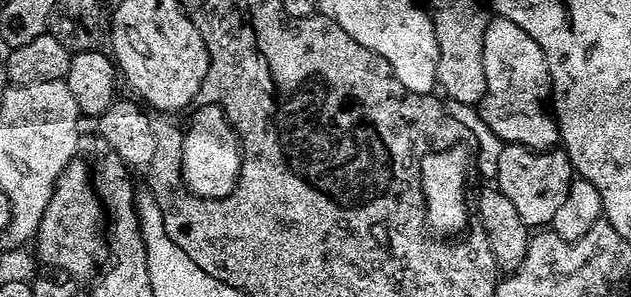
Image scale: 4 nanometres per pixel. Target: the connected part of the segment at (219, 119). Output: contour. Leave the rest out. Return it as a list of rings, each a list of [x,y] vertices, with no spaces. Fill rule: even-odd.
[[[200,104],[182,134],[182,173],[188,190],[205,199],[223,199],[235,188],[240,174],[242,148],[235,128],[222,107]]]

